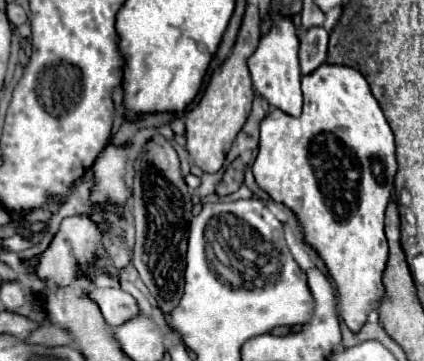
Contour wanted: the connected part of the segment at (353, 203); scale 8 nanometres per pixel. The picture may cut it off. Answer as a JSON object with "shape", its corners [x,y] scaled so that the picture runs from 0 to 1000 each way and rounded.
{"shape":[[[757,180],[710,219],[719,291],[705,324],[649,302],[616,335],[616,396],[597,452],[601,501],[653,562],[677,568],[705,601],[724,673],[752,695],[795,795],[795,861],[828,917],[847,917],[870,861],[889,856],[908,806],[899,762],[913,729],[913,662],[903,645],[908,573],[922,551],[936,479],[927,363],[884,280],[861,213],[814,180]]]}

